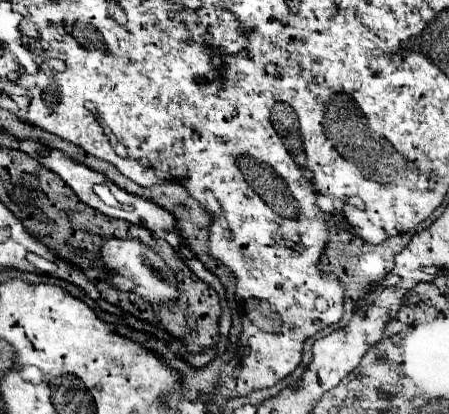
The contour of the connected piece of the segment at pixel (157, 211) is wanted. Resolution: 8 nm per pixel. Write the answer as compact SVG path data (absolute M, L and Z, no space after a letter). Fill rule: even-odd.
M109 183L111 187L111 193L113 197L123 203L123 205L129 205L133 207L133 211L123 211L123 209L113 209L109 205L105 205L99 197L97 197L97 211L101 213L109 213L109 217L117 217L117 219L125 219L125 221L131 221L131 223L145 223L145 227L149 231L153 231L157 237L165 239L169 245L173 247L179 247L181 243L181 237L175 229L175 217L157 207L155 203L143 199L143 197L137 197L137 195L131 195L131 193L125 193L123 189L119 189L117 185Z

